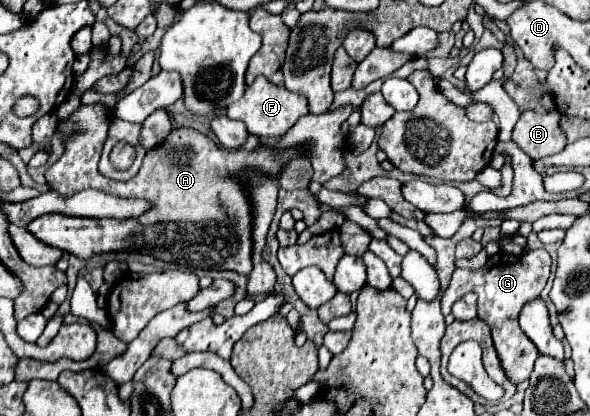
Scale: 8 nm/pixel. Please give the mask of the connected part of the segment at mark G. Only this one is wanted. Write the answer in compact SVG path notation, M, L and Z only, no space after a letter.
M543 248L525 250L519 256L513 256L513 254L507 254L507 252L497 252L495 256L489 256L483 270L475 270L475 278L471 274L467 274L469 270L457 268L453 272L449 288L445 290L445 294L441 298L443 314L449 314L453 302L459 300L459 296L463 296L465 292L475 292L479 296L477 318L481 318L483 322L489 324L497 354L501 358L501 364L503 364L503 368L507 372L507 376L517 384L531 376L533 364L535 364L535 360L539 356L533 342L519 328L517 318L519 318L521 306L525 306L525 302L533 300L545 288L547 278L549 278L549 268L551 268L551 256Z

